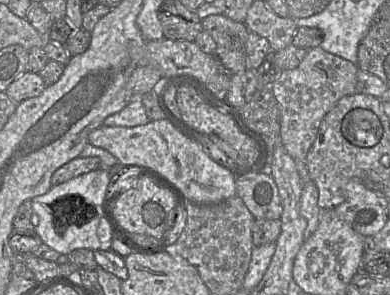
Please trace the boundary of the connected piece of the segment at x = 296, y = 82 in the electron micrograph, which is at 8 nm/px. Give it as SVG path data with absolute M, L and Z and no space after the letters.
M315 47L307 51L299 66L292 70L282 71L278 79L271 85L280 109L280 143L294 160L306 159L324 116L342 97L356 93L357 73L357 64L326 52L321 47Z

